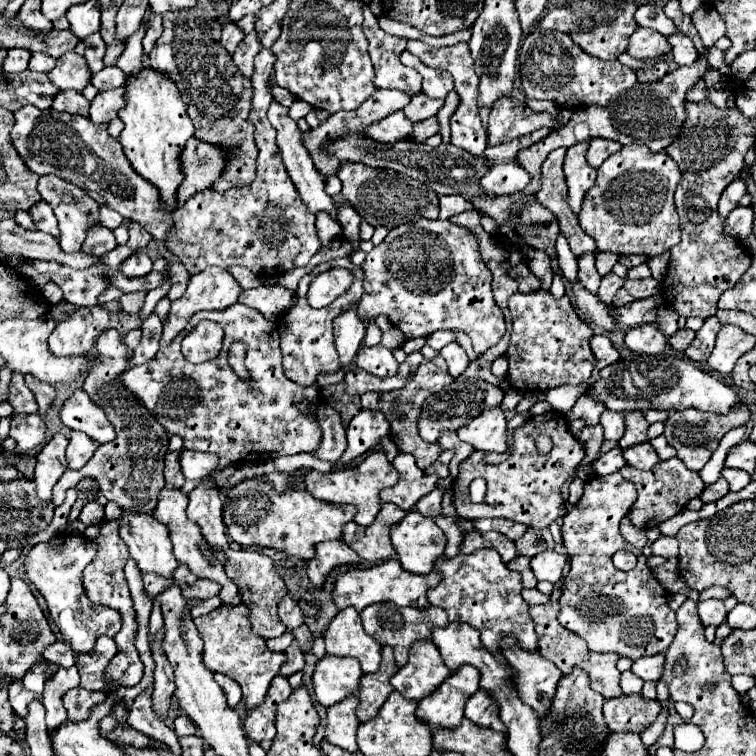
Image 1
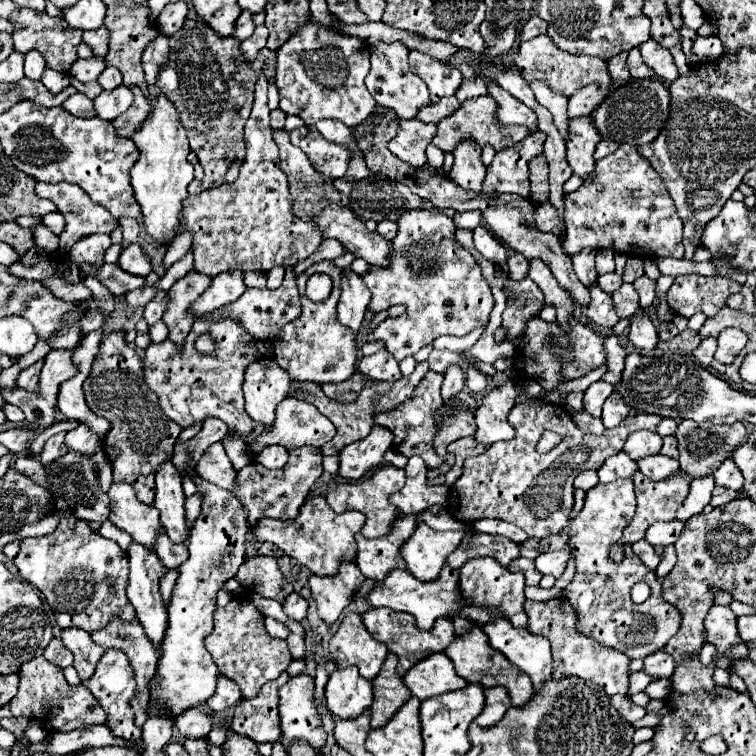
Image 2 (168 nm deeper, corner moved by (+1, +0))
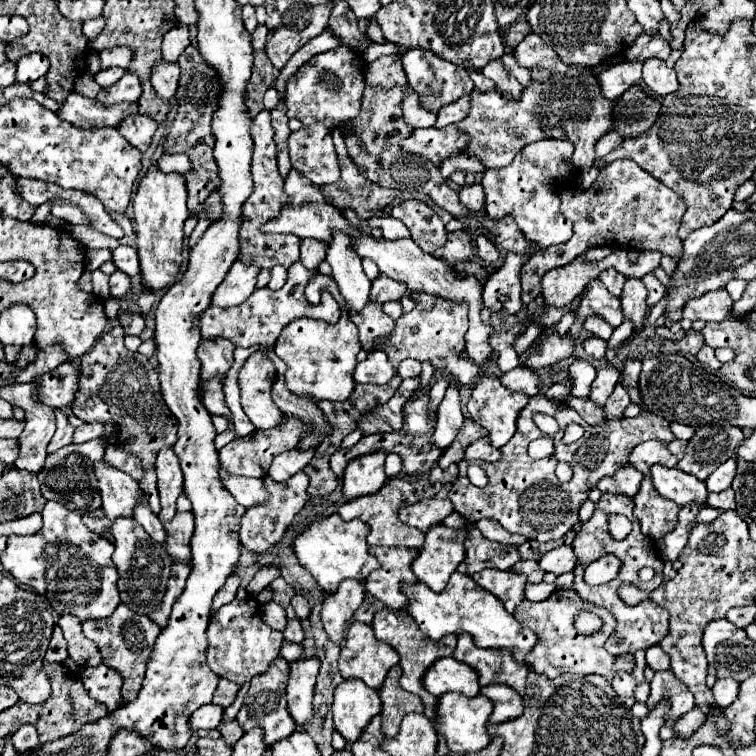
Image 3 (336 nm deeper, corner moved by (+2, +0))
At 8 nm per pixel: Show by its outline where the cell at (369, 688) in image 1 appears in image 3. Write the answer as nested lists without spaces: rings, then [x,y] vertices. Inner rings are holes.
[[[393,666],[387,672],[387,678],[379,690],[383,708],[381,708],[381,730],[385,736],[395,736],[399,732],[399,724],[409,712],[423,712],[425,706],[417,694],[411,694],[399,686],[401,666]]]

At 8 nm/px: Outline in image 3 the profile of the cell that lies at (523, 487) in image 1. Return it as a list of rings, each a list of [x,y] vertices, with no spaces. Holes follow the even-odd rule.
[[[543,394],[531,396],[527,406],[519,412],[517,432],[515,436],[501,448],[501,460],[497,464],[481,462],[479,466],[485,470],[489,484],[485,488],[477,488],[467,480],[467,460],[459,462],[459,476],[449,490],[449,500],[453,502],[455,512],[459,512],[467,522],[479,522],[481,518],[497,520],[505,530],[523,534],[529,540],[549,542],[565,536],[579,522],[579,506],[587,500],[587,494],[603,476],[611,476],[621,464],[627,462],[633,446],[645,440],[661,440],[669,444],[675,436],[669,430],[669,422],[665,418],[653,416],[651,412],[641,412],[635,418],[621,420],[603,420],[597,426],[589,426],[575,410],[571,410],[561,400],[547,400]],[[543,412],[553,416],[559,422],[559,432],[553,436],[555,452],[543,460],[533,460],[527,454],[529,442],[545,436],[533,422],[533,414]],[[577,422],[585,428],[585,436],[575,444],[563,444],[563,432],[567,424]],[[559,462],[567,462],[573,470],[573,480],[563,484],[555,476],[555,468]]]

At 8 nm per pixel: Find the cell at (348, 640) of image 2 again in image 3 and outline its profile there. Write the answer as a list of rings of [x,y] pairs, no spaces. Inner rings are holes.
[[[353,622],[349,626],[339,652],[339,672],[343,678],[359,678],[369,688],[379,690],[387,670],[397,662],[399,654],[389,644],[377,640],[369,624]]]

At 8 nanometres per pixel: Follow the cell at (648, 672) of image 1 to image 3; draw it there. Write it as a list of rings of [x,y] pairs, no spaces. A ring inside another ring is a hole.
[[[653,646],[647,650],[647,664],[651,670],[669,670],[669,656],[661,652],[659,646]]]

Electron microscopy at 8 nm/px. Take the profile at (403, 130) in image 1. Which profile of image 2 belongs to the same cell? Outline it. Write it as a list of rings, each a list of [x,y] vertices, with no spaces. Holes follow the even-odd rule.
[[[400,120],[400,128],[396,138],[390,140],[388,148],[402,162],[408,162],[416,168],[426,166],[426,148],[432,142],[436,132],[434,124],[424,124],[420,120]]]

